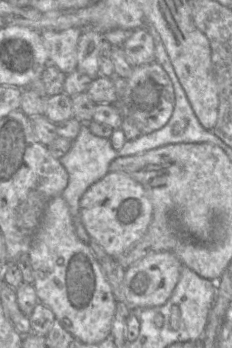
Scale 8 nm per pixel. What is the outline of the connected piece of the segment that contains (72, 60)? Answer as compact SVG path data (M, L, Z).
M72 27L62 31L39 31L49 51L50 62L65 74L78 69L77 44L82 30Z

